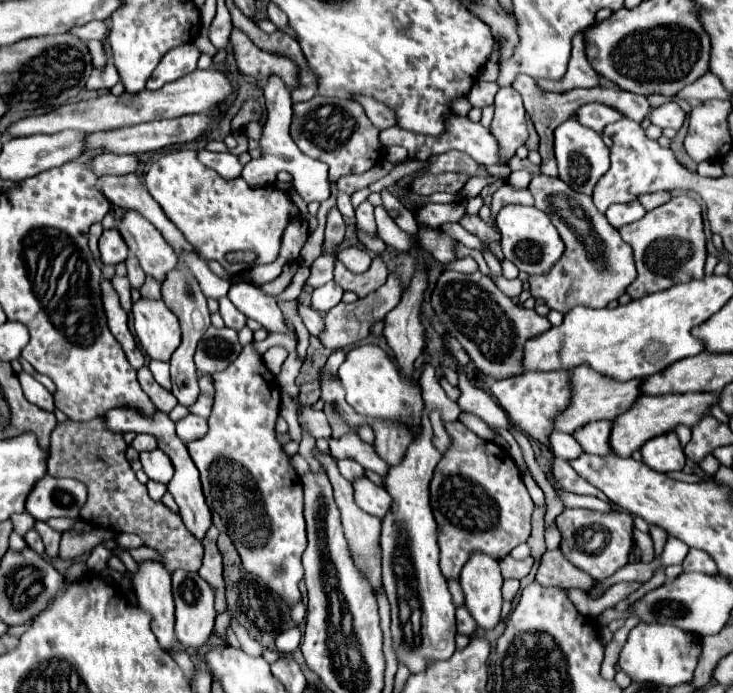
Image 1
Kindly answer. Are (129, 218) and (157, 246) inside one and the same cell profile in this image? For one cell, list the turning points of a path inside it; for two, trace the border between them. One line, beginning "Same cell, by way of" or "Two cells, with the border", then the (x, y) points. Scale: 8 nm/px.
Same cell, by way of (139, 238)

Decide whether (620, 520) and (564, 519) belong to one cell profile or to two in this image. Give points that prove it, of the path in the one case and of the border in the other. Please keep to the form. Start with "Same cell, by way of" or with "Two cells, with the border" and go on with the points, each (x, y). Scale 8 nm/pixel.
Same cell, by way of (578, 517)

